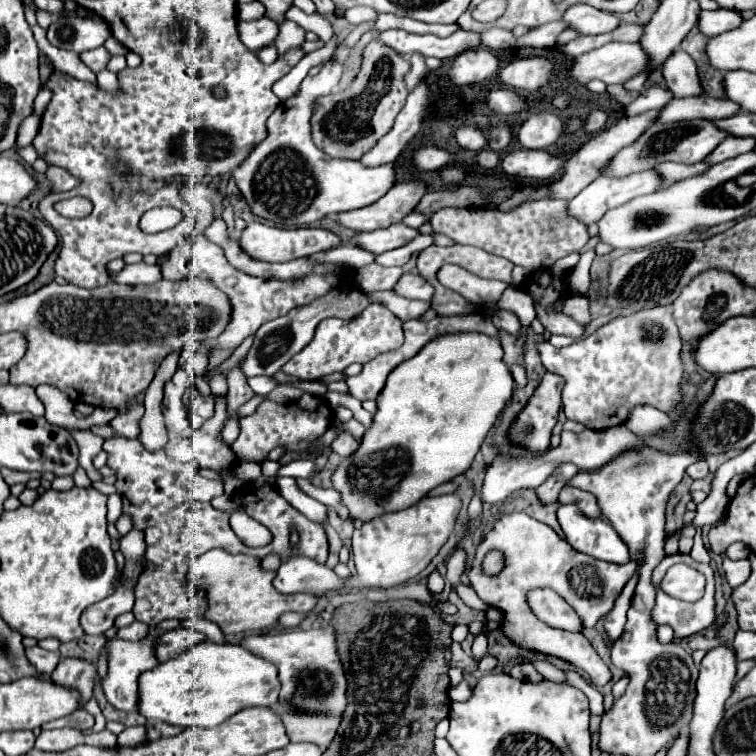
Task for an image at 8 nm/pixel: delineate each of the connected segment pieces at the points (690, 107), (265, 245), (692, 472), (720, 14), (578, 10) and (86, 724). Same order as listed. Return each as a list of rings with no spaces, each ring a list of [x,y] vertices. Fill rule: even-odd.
[[[697,96],[697,98],[673,98],[661,112],[659,122],[677,122],[677,120],[693,120],[707,118],[717,120],[725,116],[735,116],[741,108],[725,98]]]
[[[259,222],[249,224],[243,234],[241,234],[241,246],[245,248],[245,252],[249,252],[249,256],[257,256],[257,260],[265,260],[265,262],[285,262],[285,254],[299,254],[299,258],[303,254],[315,254],[315,252],[323,252],[329,248],[335,248],[341,244],[341,238],[325,228],[273,228],[273,226],[265,226]],[[279,254],[279,258],[277,258]],[[283,254],[283,256],[281,256]]]
[[[699,460],[699,462],[695,462],[695,464],[691,464],[689,466],[689,472],[687,472],[693,480],[697,480],[697,478],[705,478],[707,474],[709,474],[709,466],[707,466],[707,462],[705,460]]]
[[[703,10],[699,16],[699,28],[705,36],[717,36],[721,32],[729,32],[737,26],[741,26],[743,16],[737,10],[715,10],[715,12],[707,12]]]
[[[577,4],[569,8],[563,20],[569,22],[569,26],[579,30],[581,34],[605,34],[605,32],[613,32],[613,28],[621,24],[617,14],[601,12],[587,4]]]
[[[79,708],[77,712],[65,716],[65,718],[57,718],[49,724],[43,724],[41,728],[49,730],[49,728],[67,728],[69,726],[69,728],[75,728],[75,730],[91,730],[93,724],[95,724],[95,718],[89,712],[85,712],[83,708]]]

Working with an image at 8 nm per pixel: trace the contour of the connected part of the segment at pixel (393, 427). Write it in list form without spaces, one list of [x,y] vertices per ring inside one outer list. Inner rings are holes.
[[[461,332],[429,342],[417,356],[399,364],[377,396],[377,414],[363,434],[359,448],[333,470],[331,484],[341,494],[341,504],[349,510],[349,520],[369,522],[385,512],[405,510],[427,496],[435,486],[453,480],[469,470],[487,432],[513,394],[513,378],[503,362],[503,348],[497,338]]]

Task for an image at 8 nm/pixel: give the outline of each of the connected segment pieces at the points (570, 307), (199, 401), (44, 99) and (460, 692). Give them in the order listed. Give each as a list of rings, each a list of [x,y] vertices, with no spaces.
[[[569,296],[563,302],[563,312],[567,316],[571,316],[573,320],[579,320],[579,324],[583,328],[589,326],[591,322],[591,314],[589,314],[589,300],[585,300],[585,296]]]
[[[197,396],[193,400],[193,410],[201,416],[201,418],[211,418],[213,416],[213,410],[215,410],[215,400],[213,396]]]
[[[41,88],[41,92],[37,94],[37,98],[35,98],[35,114],[43,114],[45,112],[45,108],[47,108],[47,104],[49,104],[49,100],[51,100],[51,90],[49,88]]]
[[[461,682],[457,688],[451,688],[451,700],[459,700],[459,702],[465,702],[473,696],[473,690],[469,684]]]

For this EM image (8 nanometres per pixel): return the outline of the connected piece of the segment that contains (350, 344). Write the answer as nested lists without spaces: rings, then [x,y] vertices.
[[[369,306],[353,320],[339,318],[321,320],[321,324],[315,330],[315,338],[309,342],[309,346],[303,348],[301,354],[297,354],[291,362],[285,364],[283,372],[301,378],[321,378],[333,372],[343,372],[353,362],[365,364],[373,360],[377,354],[397,350],[401,344],[403,344],[401,320],[383,306]]]

